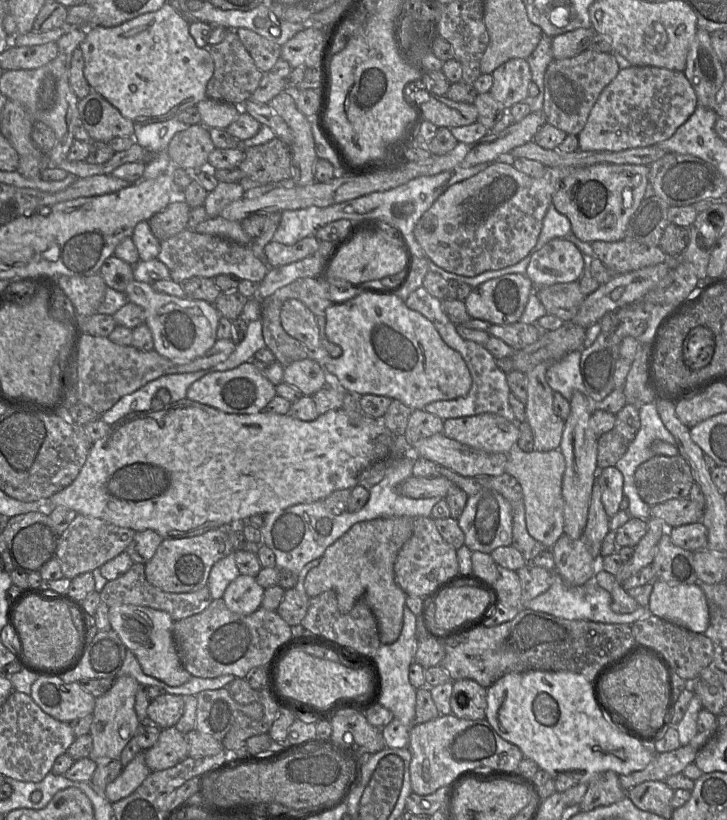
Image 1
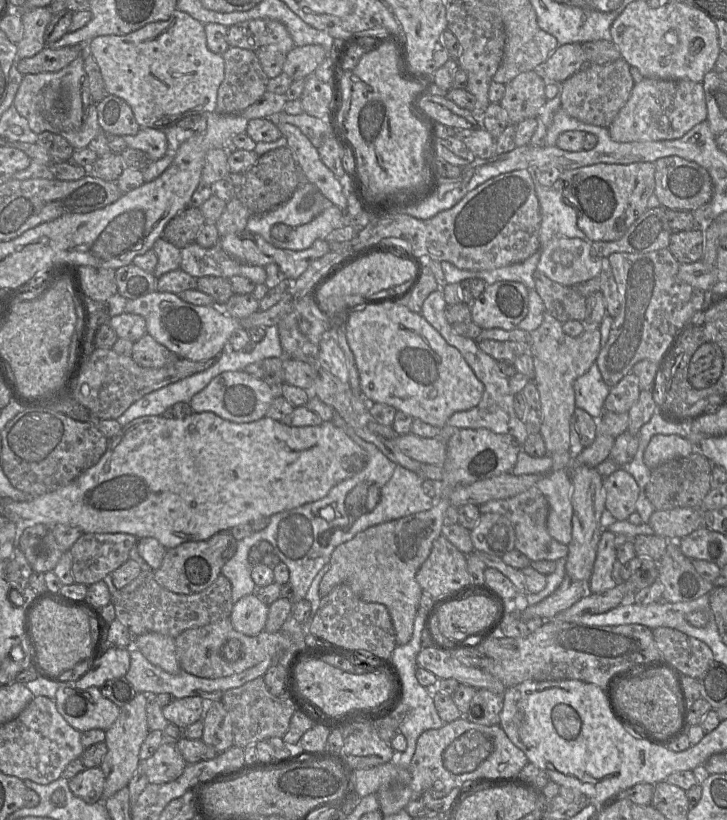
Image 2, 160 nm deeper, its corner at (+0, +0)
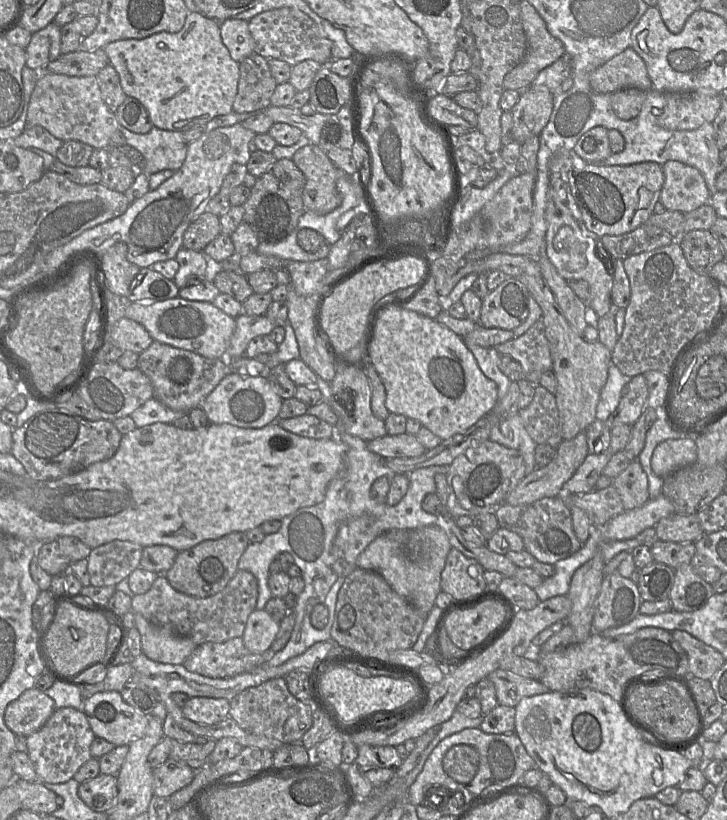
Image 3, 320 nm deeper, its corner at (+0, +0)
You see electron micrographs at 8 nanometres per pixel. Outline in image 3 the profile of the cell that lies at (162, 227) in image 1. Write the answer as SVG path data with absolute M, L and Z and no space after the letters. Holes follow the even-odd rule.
M205 211L186 229L183 248L203 252L205 247L221 233L218 216Z

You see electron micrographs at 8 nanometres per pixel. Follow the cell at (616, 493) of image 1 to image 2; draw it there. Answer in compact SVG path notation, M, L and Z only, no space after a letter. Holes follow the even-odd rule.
M619 468L611 475L603 478L605 492L605 509L618 521L627 520L635 512L635 504L639 496L639 486L634 477Z

